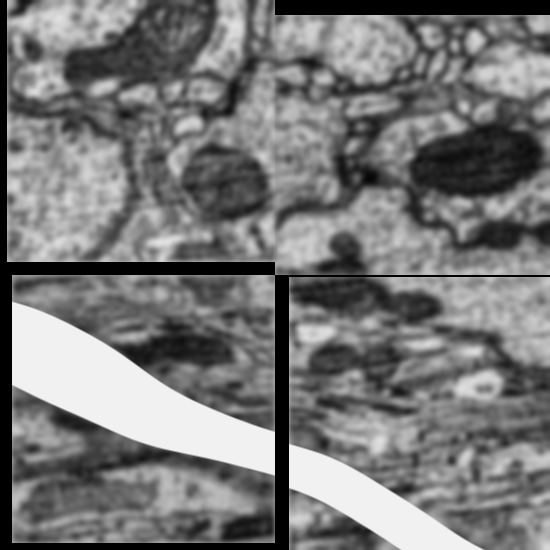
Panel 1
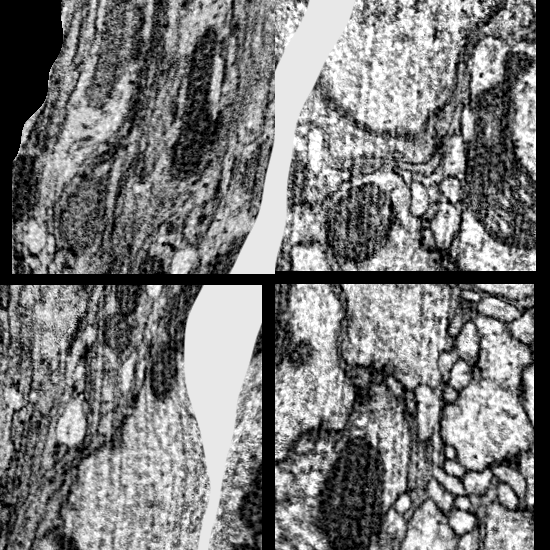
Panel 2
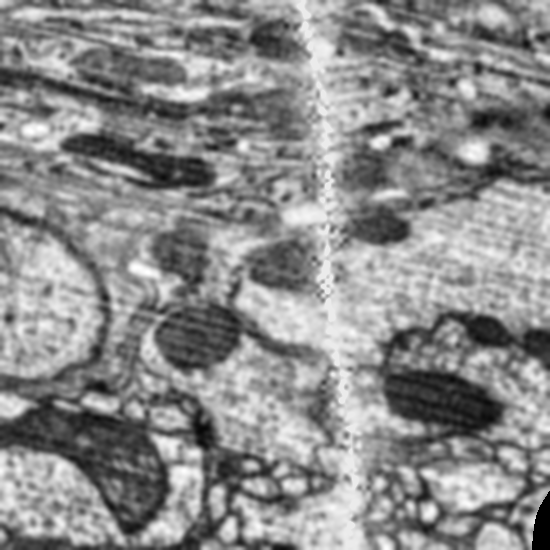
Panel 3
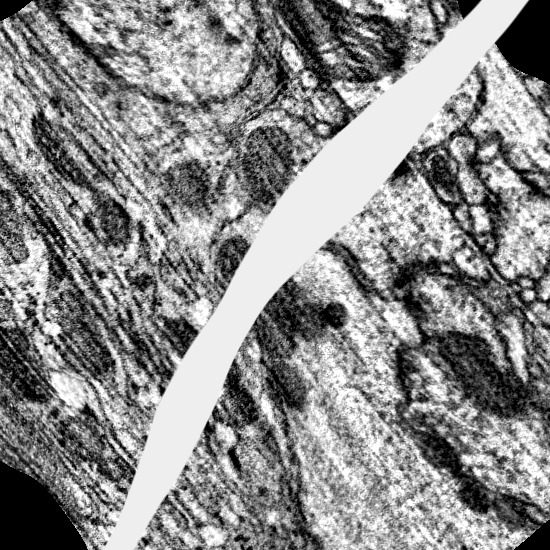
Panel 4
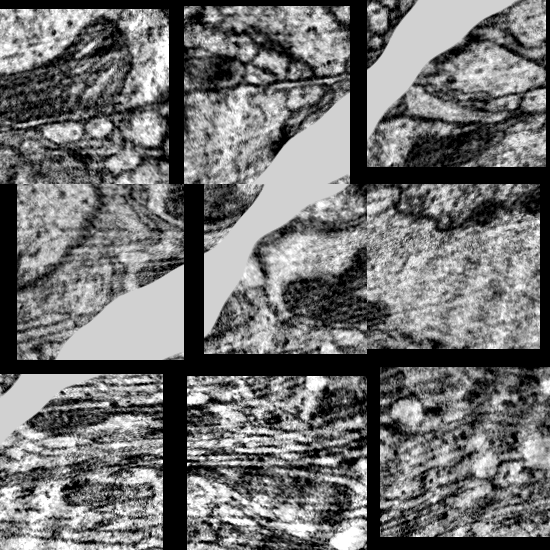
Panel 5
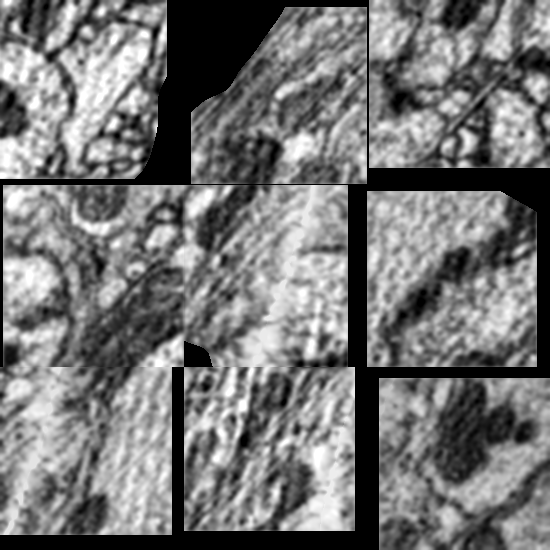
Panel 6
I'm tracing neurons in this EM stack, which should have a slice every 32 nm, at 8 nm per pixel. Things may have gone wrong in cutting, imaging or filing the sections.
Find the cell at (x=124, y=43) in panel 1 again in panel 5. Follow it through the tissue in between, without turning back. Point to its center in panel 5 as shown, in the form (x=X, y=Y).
(x=18, y=57)

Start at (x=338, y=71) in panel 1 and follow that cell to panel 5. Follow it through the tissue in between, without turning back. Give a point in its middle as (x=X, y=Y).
(x=305, y=31)

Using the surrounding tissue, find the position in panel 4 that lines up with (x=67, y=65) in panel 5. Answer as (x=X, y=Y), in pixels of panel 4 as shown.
(x=343, y=23)

